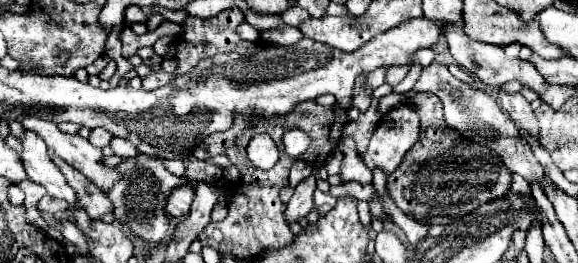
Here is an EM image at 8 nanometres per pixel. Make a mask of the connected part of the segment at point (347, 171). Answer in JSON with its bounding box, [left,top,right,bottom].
[338,138,372,184]

